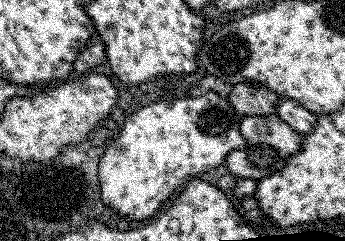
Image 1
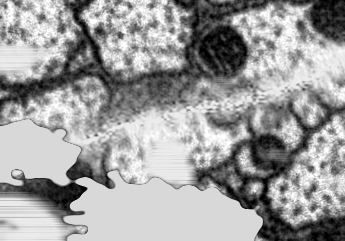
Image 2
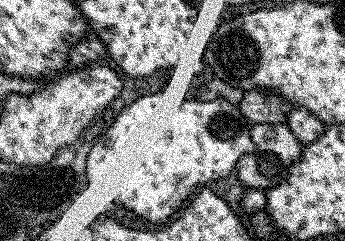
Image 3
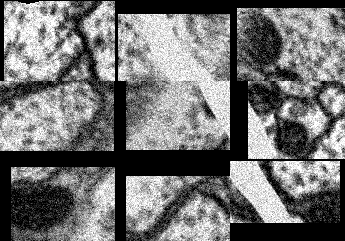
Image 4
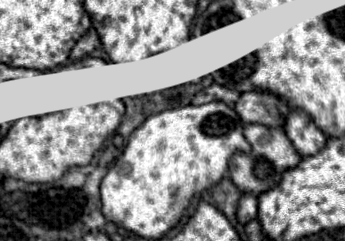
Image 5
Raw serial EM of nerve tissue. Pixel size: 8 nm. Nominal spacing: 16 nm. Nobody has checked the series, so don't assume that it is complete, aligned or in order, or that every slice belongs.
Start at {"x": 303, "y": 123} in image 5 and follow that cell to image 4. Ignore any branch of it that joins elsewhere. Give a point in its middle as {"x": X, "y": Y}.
{"x": 336, "y": 101}

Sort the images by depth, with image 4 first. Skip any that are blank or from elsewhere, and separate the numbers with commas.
4, 2, 1, 3, 5

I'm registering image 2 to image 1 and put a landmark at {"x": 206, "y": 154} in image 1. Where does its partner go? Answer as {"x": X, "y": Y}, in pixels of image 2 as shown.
{"x": 216, "y": 148}

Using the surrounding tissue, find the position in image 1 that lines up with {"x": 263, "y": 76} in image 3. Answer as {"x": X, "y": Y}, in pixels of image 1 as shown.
{"x": 251, "y": 71}

